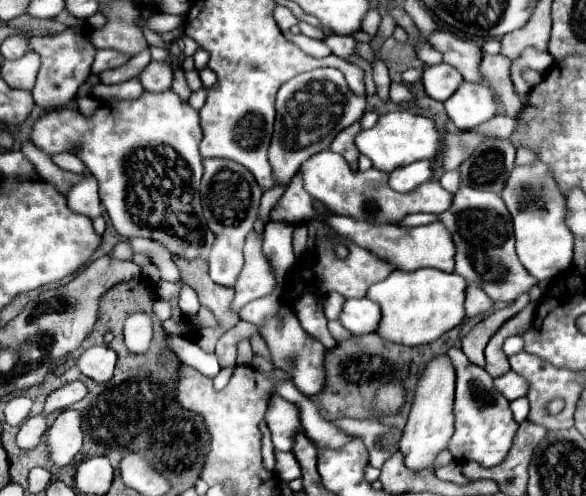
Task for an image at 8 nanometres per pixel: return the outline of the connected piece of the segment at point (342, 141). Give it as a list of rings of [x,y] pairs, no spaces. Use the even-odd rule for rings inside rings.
[[[353,123],[351,127],[343,129],[343,131],[333,139],[333,143],[331,143],[331,151],[343,155],[343,157],[347,159],[347,163],[351,165],[353,171],[357,169],[357,157],[359,157],[359,151],[357,151],[353,139],[355,139],[355,135],[357,135],[359,131],[361,131],[361,123]]]

